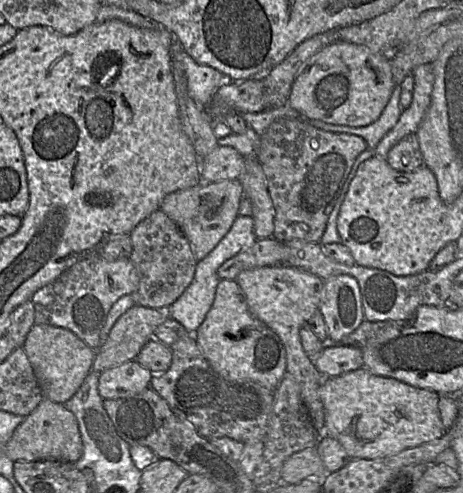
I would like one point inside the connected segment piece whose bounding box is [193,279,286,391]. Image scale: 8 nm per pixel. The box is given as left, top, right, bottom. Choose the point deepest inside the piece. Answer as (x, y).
(241, 348)

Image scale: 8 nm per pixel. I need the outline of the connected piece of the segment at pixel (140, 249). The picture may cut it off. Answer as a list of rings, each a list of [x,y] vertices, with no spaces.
[[[161,209],[141,221],[130,236],[132,252],[129,259],[139,276],[138,289],[132,293],[135,304],[153,309],[167,309],[182,295],[195,275],[198,260],[189,240]]]

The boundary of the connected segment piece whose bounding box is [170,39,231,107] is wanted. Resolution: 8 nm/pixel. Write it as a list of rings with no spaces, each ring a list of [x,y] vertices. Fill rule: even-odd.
[[[175,39],[171,44],[170,53],[172,61],[182,62],[187,78],[188,94],[197,105],[208,107],[217,90],[231,80],[217,69],[196,62]]]

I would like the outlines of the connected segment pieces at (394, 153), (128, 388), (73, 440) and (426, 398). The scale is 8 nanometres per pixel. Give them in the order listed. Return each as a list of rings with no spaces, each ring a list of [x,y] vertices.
[[[417,132],[402,138],[391,148],[386,159],[389,165],[398,171],[414,171],[424,165]]]
[[[136,359],[111,367],[99,375],[98,392],[103,399],[119,399],[150,387],[153,373]]]
[[[34,324],[32,326],[23,344],[23,349],[32,365],[44,399],[15,429],[4,447],[4,452],[13,462],[57,460],[75,463],[82,456],[83,443],[77,419],[72,412],[64,407],[63,403],[78,391],[84,379],[92,370],[96,350],[87,346],[70,330],[45,324]]]
[[[359,368],[333,378],[324,378],[319,395],[325,413],[323,434],[337,440],[351,459],[381,459],[441,438],[446,429],[438,410],[439,394],[416,388],[393,378]]]

